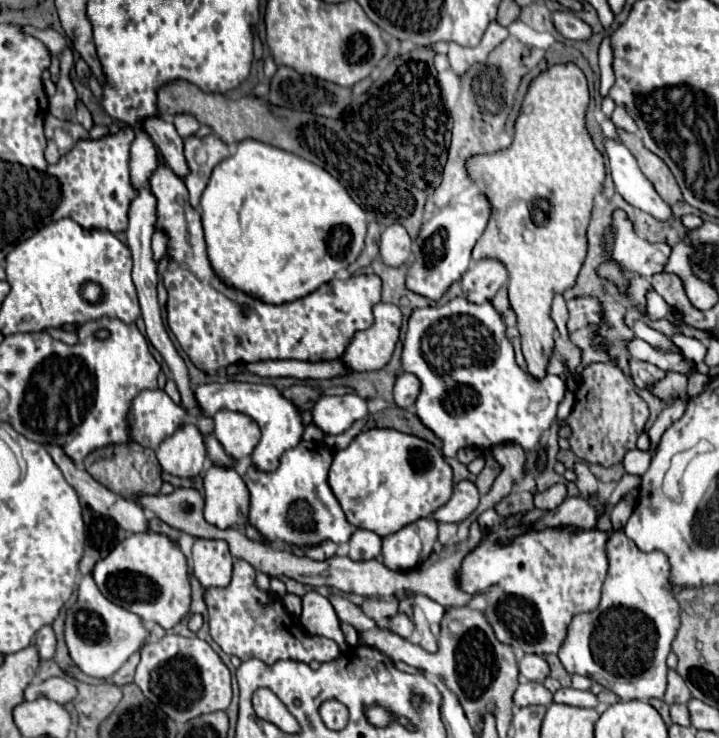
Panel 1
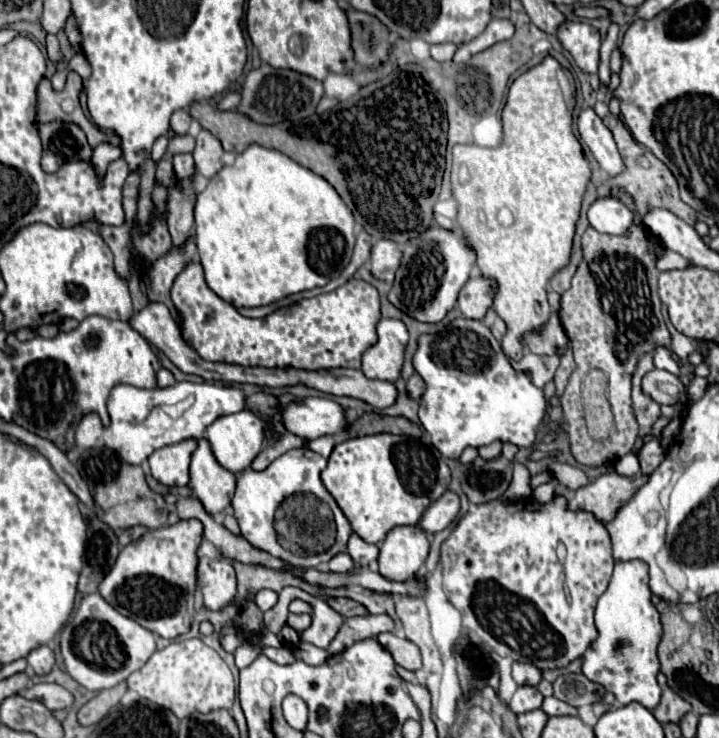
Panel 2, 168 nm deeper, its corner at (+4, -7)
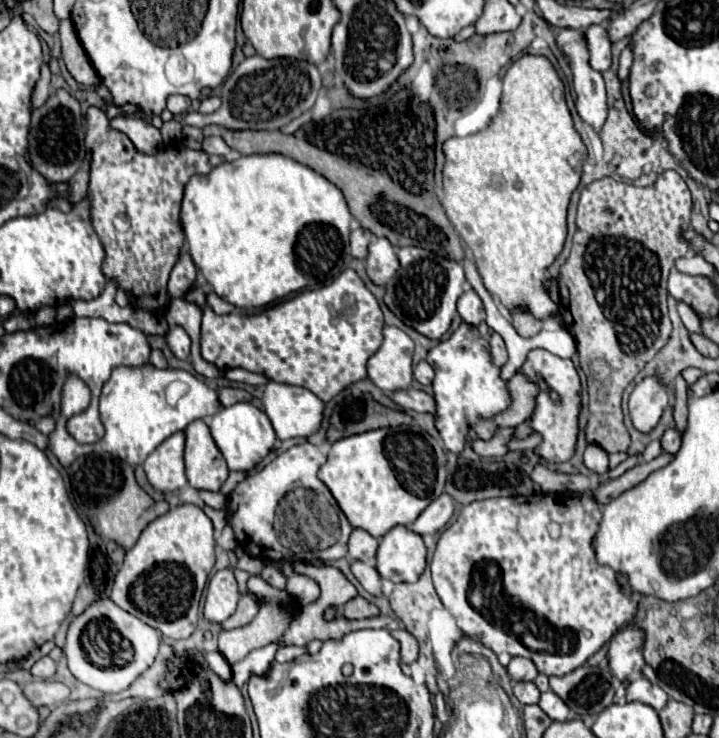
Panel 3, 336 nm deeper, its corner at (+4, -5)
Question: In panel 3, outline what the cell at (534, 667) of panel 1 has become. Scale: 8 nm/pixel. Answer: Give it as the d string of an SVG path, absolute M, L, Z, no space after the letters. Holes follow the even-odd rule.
M514 656L508 664L508 674L512 680L520 682L520 680L534 680L538 676L538 670L534 666L532 660L528 658L520 658L520 656Z

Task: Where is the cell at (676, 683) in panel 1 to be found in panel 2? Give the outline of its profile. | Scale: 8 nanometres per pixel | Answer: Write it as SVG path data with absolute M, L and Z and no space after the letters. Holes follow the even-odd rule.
M666 688L664 692L662 692L662 700L660 700L660 704L656 706L656 710L654 710L654 716L656 716L656 720L658 722L680 722L680 718L686 714L686 712L690 712L692 710L692 706L682 698L682 696L676 696L676 692L672 692L670 688Z

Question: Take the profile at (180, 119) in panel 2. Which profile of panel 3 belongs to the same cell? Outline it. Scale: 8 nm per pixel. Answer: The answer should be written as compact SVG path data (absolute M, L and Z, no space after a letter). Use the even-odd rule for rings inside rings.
M174 94L172 98L168 98L168 106L166 106L172 114L184 114L190 108L190 98L182 96L182 94Z

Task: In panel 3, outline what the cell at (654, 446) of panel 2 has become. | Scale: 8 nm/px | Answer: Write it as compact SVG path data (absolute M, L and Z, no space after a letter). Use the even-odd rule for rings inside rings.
M670 428L670 430L664 432L664 438L662 438L664 452L676 454L676 452L680 450L680 444L682 444L682 434L680 434L676 428Z

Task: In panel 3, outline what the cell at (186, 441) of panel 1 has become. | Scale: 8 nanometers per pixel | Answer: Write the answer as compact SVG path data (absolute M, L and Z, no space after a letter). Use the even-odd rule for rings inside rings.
M184 432L168 436L144 462L148 482L162 494L176 492L186 486L184 474Z

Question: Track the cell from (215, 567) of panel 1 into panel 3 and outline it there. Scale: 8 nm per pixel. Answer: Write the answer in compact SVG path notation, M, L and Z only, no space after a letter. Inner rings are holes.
M226 568L216 572L208 584L204 618L210 622L224 622L228 616L236 612L238 600L240 600L240 592L232 570Z

